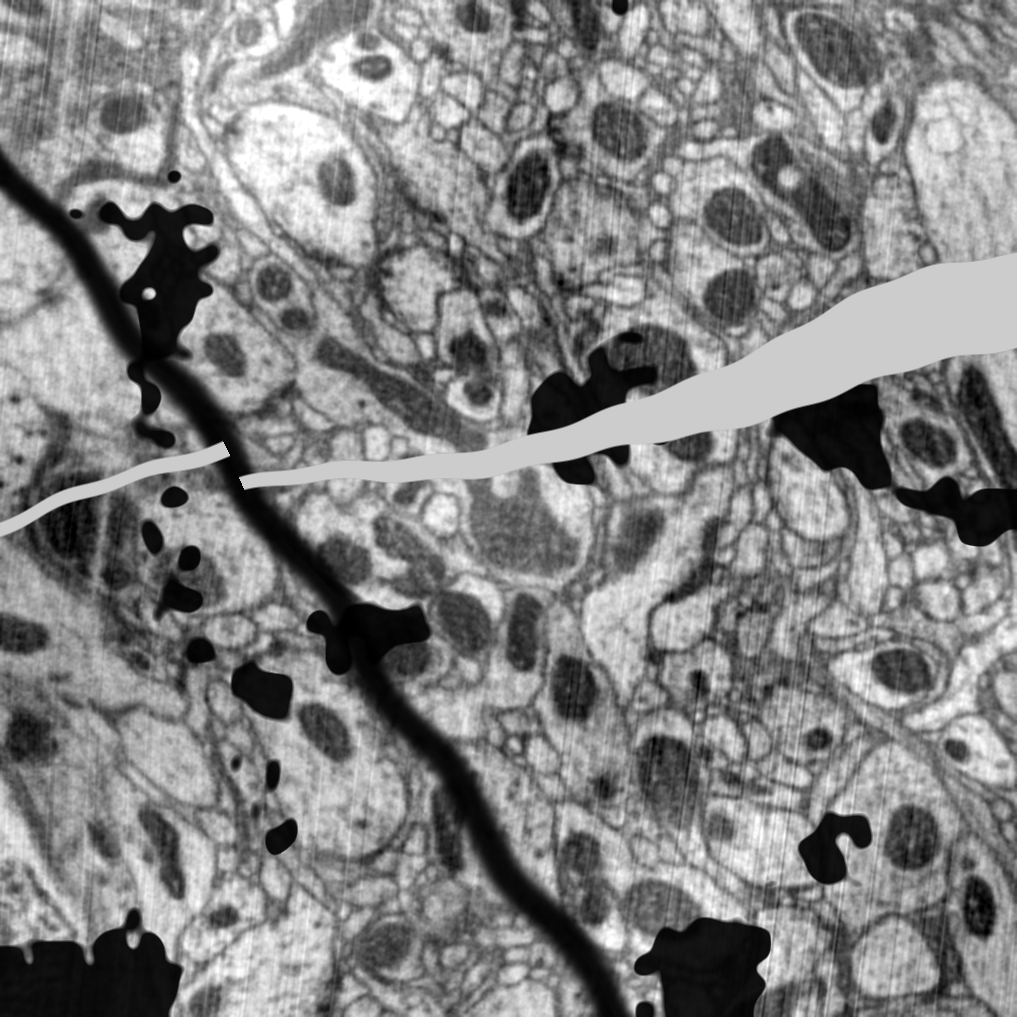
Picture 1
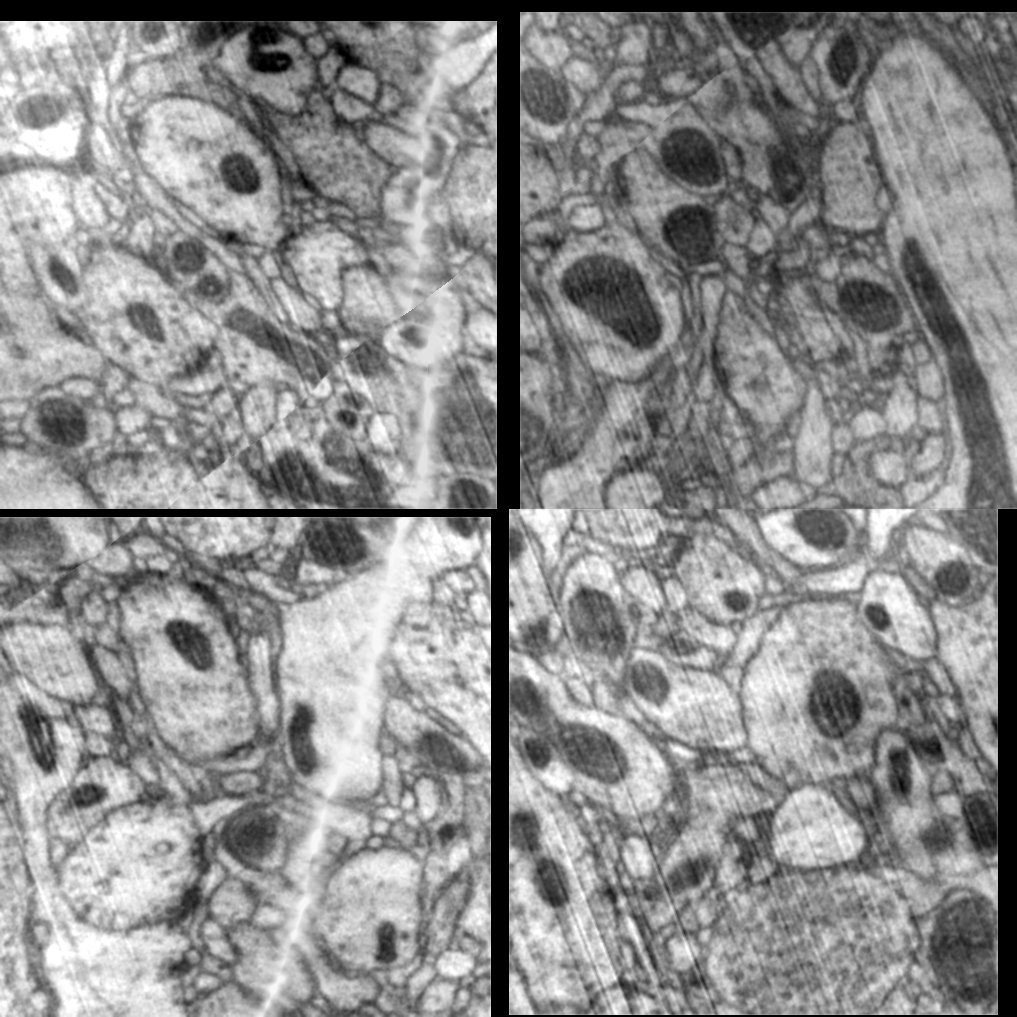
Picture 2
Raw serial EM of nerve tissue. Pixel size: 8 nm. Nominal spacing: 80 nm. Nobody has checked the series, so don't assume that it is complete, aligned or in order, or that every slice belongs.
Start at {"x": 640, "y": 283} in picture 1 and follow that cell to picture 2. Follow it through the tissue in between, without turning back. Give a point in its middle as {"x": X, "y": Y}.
{"x": 588, "y": 218}

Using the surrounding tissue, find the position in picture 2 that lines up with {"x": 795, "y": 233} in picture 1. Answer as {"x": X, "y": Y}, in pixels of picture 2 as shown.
{"x": 751, "y": 177}

